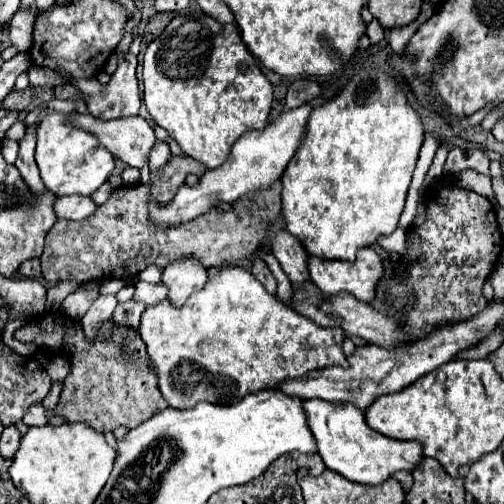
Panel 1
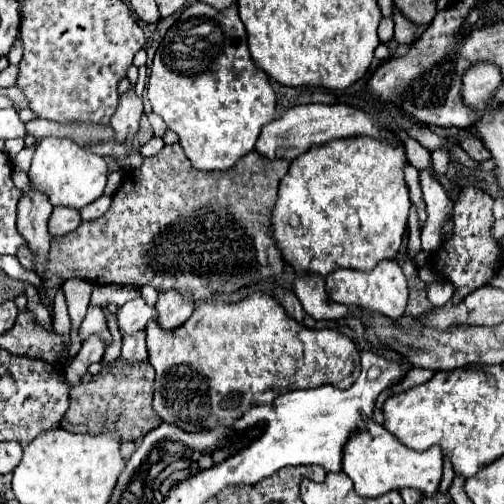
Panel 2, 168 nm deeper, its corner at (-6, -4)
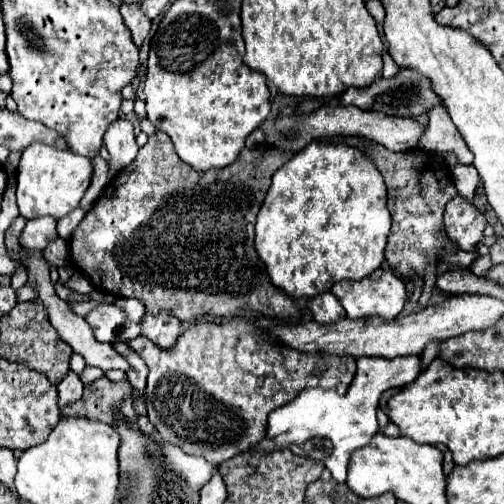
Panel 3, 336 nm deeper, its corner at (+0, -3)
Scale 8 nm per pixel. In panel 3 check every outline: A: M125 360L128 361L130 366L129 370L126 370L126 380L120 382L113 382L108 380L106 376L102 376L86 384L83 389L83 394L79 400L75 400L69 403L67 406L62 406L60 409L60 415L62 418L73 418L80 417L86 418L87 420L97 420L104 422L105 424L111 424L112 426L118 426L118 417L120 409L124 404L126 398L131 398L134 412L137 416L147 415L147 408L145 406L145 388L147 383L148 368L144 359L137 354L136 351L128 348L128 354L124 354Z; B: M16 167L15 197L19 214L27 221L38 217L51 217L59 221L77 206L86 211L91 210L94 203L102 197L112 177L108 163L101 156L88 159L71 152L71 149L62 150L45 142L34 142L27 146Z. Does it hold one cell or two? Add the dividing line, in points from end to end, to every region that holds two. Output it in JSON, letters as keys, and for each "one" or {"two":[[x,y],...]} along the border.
{"A":{"two":[[127,379],[132,390],[138,395],[143,396]]},"B":{"two":[[91,158],[91,165],[93,167],[91,180],[79,201],[79,205]]}}

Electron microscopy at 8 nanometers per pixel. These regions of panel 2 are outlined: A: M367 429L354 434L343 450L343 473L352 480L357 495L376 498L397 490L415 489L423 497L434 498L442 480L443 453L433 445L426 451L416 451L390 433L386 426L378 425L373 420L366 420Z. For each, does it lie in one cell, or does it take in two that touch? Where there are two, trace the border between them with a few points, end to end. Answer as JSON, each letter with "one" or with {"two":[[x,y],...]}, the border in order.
{"A":"one"}

